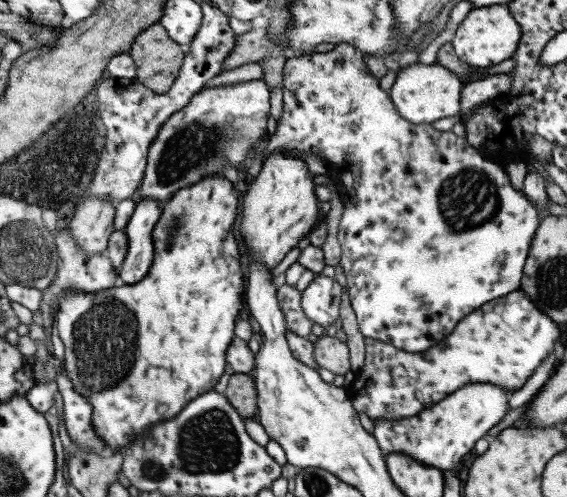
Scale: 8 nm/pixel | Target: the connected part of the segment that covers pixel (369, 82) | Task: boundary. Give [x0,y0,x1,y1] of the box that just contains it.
[265,43,540,353]

